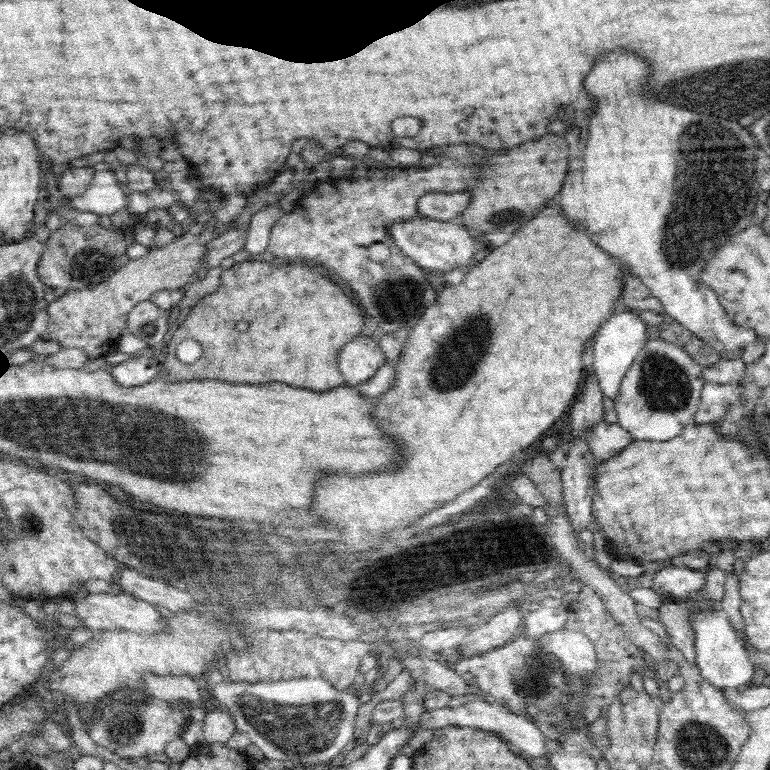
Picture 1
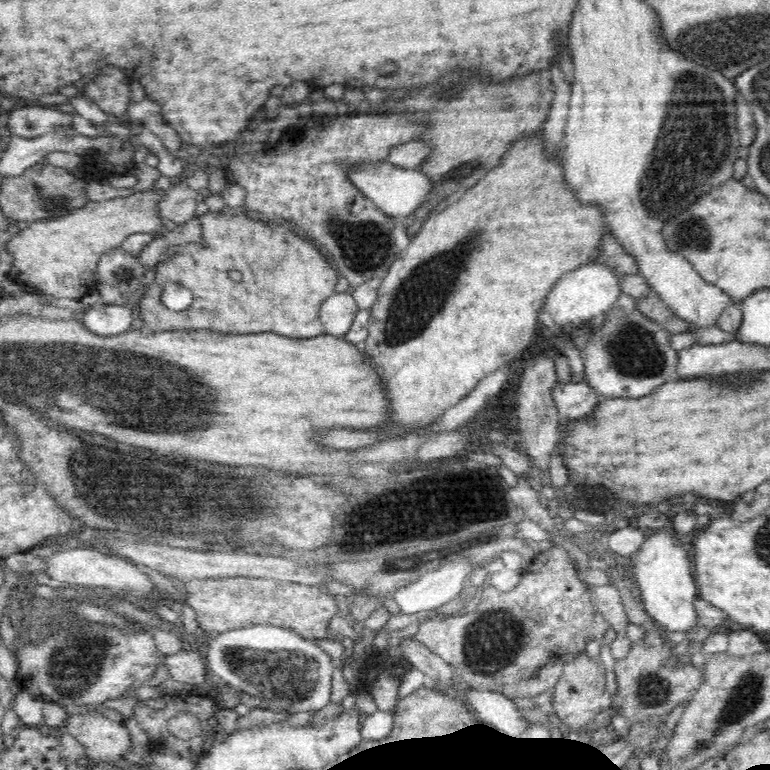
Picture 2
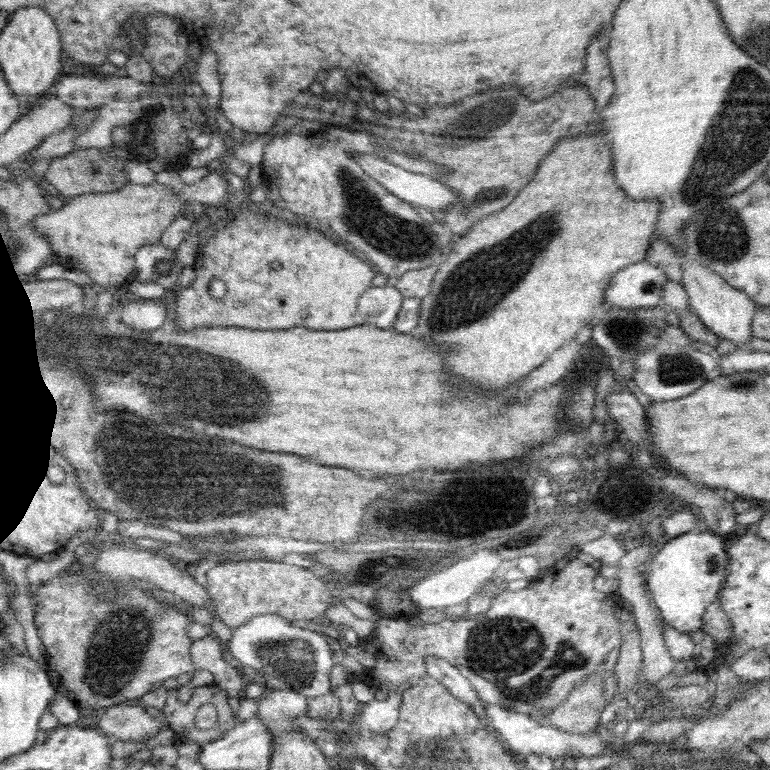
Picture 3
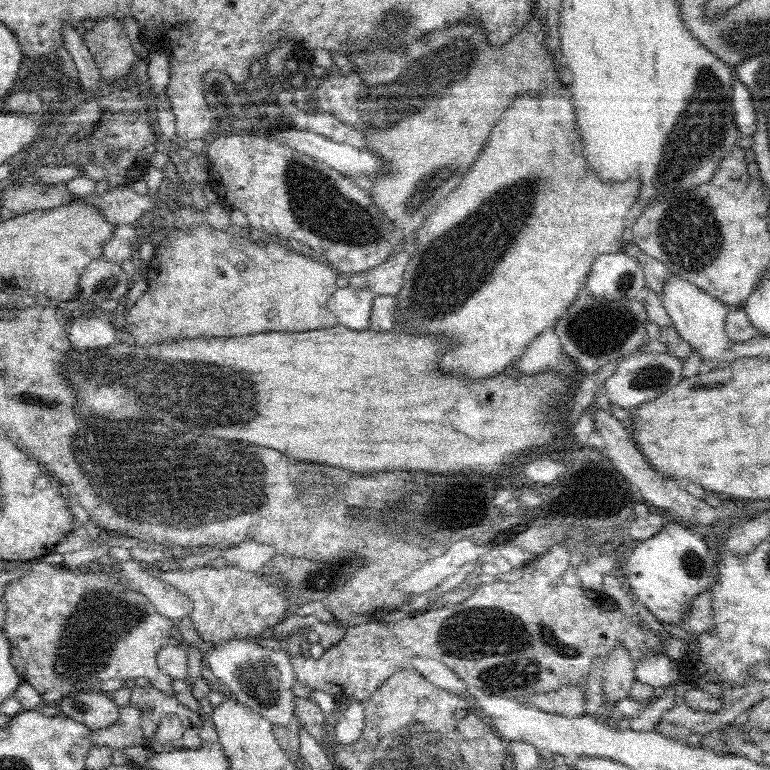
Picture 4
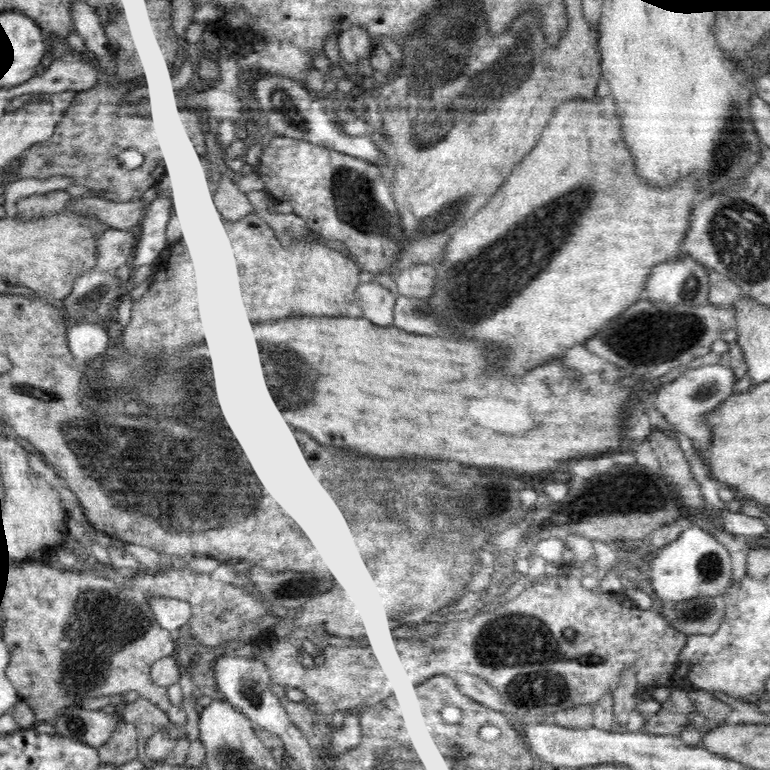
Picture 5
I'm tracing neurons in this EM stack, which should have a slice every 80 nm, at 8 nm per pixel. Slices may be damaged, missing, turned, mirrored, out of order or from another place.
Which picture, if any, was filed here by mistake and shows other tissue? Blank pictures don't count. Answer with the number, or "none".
none

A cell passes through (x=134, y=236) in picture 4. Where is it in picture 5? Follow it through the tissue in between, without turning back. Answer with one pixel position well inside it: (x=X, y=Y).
(x=115, y=246)

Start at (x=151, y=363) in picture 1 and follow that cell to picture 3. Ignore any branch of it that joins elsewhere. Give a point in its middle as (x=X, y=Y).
(x=141, y=314)

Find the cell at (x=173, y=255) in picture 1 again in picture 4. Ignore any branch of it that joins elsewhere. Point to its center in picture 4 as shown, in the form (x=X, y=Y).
(x=45, y=251)

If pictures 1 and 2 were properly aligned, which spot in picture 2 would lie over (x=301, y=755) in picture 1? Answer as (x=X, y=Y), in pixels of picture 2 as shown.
(x=281, y=699)

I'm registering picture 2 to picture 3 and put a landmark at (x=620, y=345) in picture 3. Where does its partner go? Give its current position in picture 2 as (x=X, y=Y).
(x=576, y=345)

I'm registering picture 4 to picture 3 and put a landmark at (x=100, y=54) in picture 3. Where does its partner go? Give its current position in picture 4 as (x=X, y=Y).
(x=58, y=71)

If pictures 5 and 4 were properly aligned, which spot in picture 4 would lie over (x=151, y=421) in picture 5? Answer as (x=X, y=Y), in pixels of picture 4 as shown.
(x=155, y=423)

